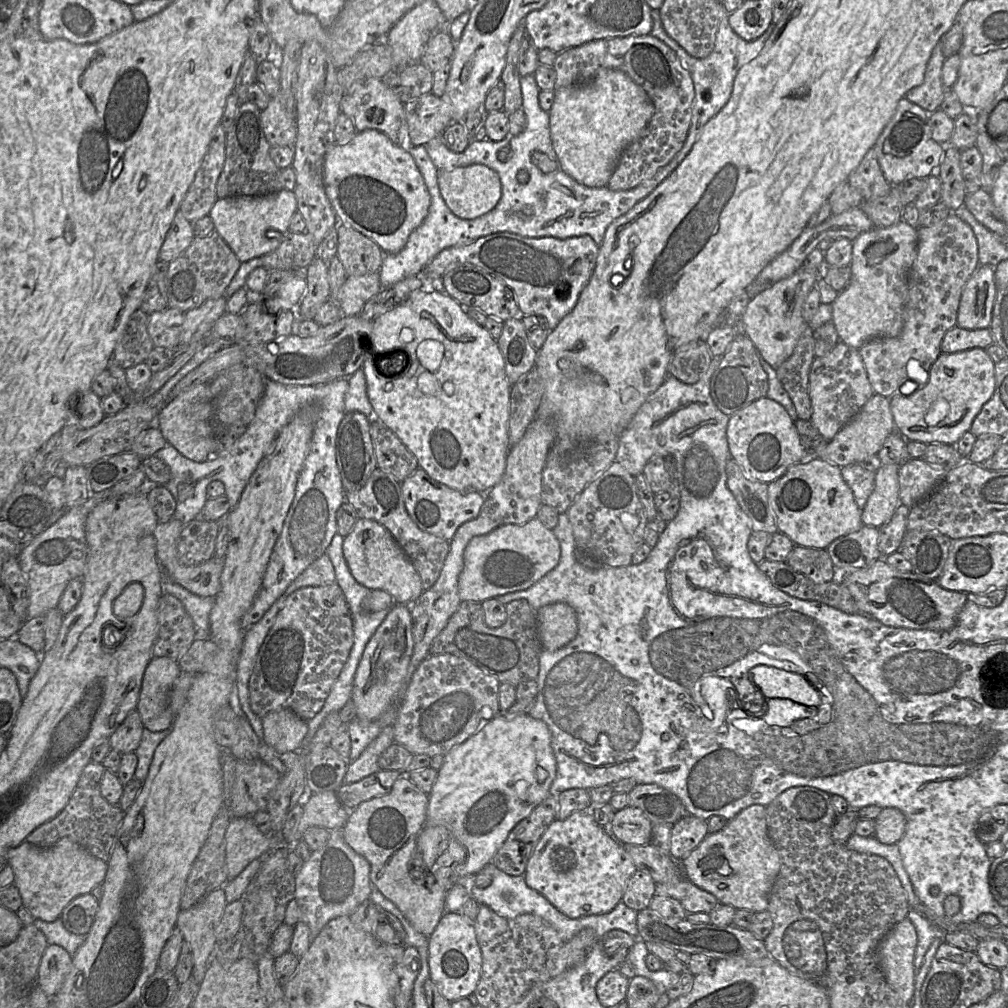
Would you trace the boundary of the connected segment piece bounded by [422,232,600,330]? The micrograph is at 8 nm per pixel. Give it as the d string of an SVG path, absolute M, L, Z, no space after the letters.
M497 232L482 236L472 243L442 250L422 272L428 278L435 279L459 265L472 264L480 267L502 280L512 291L519 307L519 316L541 316L548 329L553 330L575 307L594 271L599 247L589 235L561 239Z

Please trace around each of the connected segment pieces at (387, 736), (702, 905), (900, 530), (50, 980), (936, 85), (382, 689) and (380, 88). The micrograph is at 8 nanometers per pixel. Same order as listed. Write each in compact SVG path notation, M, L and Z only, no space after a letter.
M393 726L385 727L354 761L348 762L343 784L351 784L379 771L378 758L395 741Z
M686 877L678 882L656 883L655 894L680 901L687 913L710 913L719 904L713 894L699 888Z
M900 503L888 522L878 528L878 548L882 556L899 551L902 539L907 531L909 509Z
M48 944L38 969L37 985L50 998L61 988L72 967L72 956L63 947Z
M939 41L927 64L923 83L910 89L905 95L908 100L919 105L927 113L939 109L943 101L946 89L942 81L942 68L945 59Z
M394 604L367 643L355 672L351 700L358 719L377 720L391 705L406 676L413 652L411 607Z
M369 78L349 89L341 100L341 112L352 120L357 132L366 129L379 130L395 144L409 151L412 144L409 142L404 103L381 78Z

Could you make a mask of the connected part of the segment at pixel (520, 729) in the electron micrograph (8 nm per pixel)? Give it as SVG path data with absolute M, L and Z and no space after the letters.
M500 713L450 750L437 772L428 794L426 825L445 827L466 852L464 861L455 865L448 865L451 862L446 858L438 861L446 865L443 867L453 867L460 879L476 876L492 862L511 830L550 794L551 784L556 777L556 758L551 747L550 730L546 723L529 714L507 716Z

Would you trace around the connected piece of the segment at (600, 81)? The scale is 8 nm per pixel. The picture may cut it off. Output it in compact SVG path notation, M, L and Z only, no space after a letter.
M600 69L587 83L554 89L550 133L560 168L591 188L606 186L624 149L645 130L654 105L645 90L626 73Z

